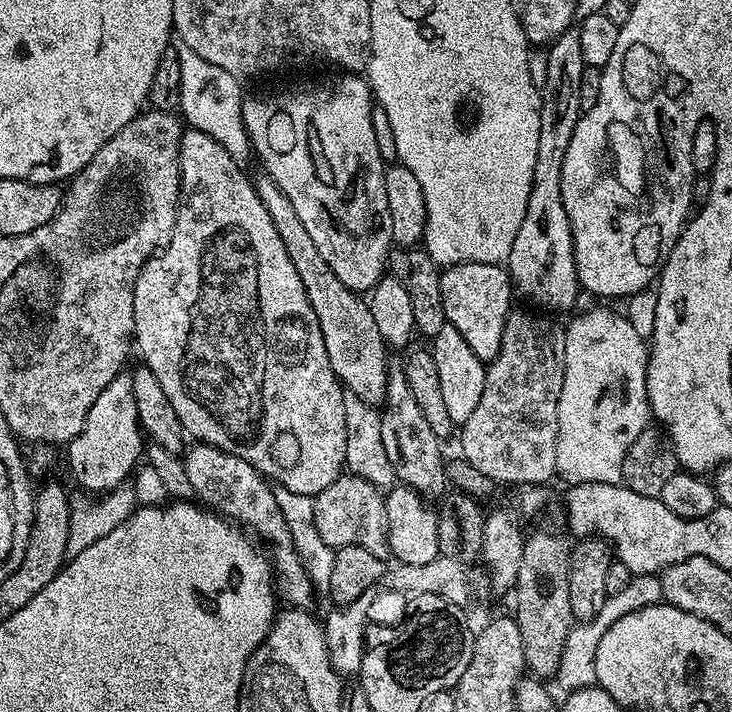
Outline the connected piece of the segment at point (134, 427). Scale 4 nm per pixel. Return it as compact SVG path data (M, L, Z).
M121 374L98 394L94 406L90 406L90 414L86 414L86 422L82 422L82 430L66 445L68 468L85 493L103 494L121 487L133 475L145 448L146 437L138 422L138 406L134 406L132 378Z

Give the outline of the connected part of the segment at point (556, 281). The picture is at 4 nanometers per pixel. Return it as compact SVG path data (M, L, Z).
M577 27L565 30L547 47L544 82L541 81L539 132L534 177L531 182L525 217L514 238L510 258L506 261L513 287L530 299L560 310L570 309L580 295L573 254L573 232L561 196L562 163L574 127L580 121L579 83L585 70Z

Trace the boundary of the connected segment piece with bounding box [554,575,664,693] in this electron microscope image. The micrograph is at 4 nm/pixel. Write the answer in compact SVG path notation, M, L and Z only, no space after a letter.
M659 575L633 576L619 594L608 595L606 602L602 602L602 610L598 610L594 618L572 625L570 634L566 638L566 646L562 648L562 662L554 677L555 683L560 683L565 693L576 692L579 688L593 687L596 684L594 658L598 654L598 642L602 642L602 634L606 634L606 630L610 630L610 626L614 626L618 618L626 618L626 614L634 614L634 610L654 606L663 600L662 582Z

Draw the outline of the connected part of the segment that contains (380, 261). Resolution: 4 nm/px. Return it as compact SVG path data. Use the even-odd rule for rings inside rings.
M340 74L337 80L332 80L329 84L324 84L321 88L308 88L305 92L280 92L277 96L256 96L243 101L241 118L247 128L248 140L251 144L251 151L255 159L260 159L263 171L276 185L294 202L294 211L298 218L302 218L302 226L306 226L306 231L310 233L310 238L314 238L314 246L318 246L318 251L322 253L322 258L326 258L326 266L338 274L342 286L346 286L351 292L357 294L371 293L372 287L379 282L386 274L388 267L388 253L392 251L392 231L390 230L390 206L386 206L386 182L384 181L384 169L386 163L379 156L377 139L374 138L374 127L371 121L371 110L374 105L374 97L368 81L360 74Z

